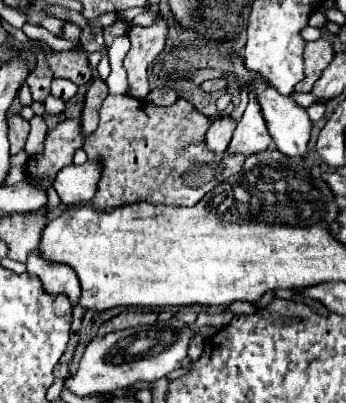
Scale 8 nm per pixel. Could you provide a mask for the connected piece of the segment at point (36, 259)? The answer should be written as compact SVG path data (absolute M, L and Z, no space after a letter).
M33 251L29 253L27 259L27 271L43 281L43 287L49 295L65 293L71 299L71 303L77 303L81 291L79 291L79 279L71 267L47 263L37 255L37 251Z

